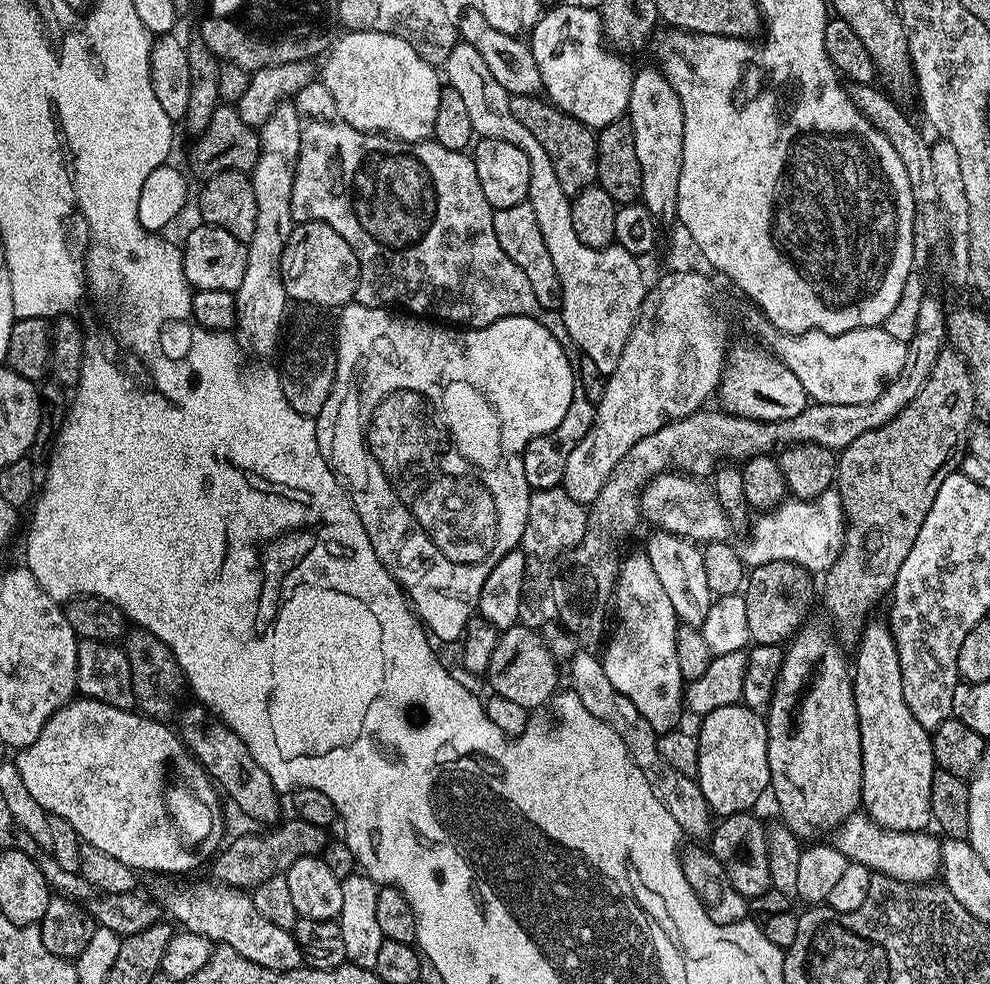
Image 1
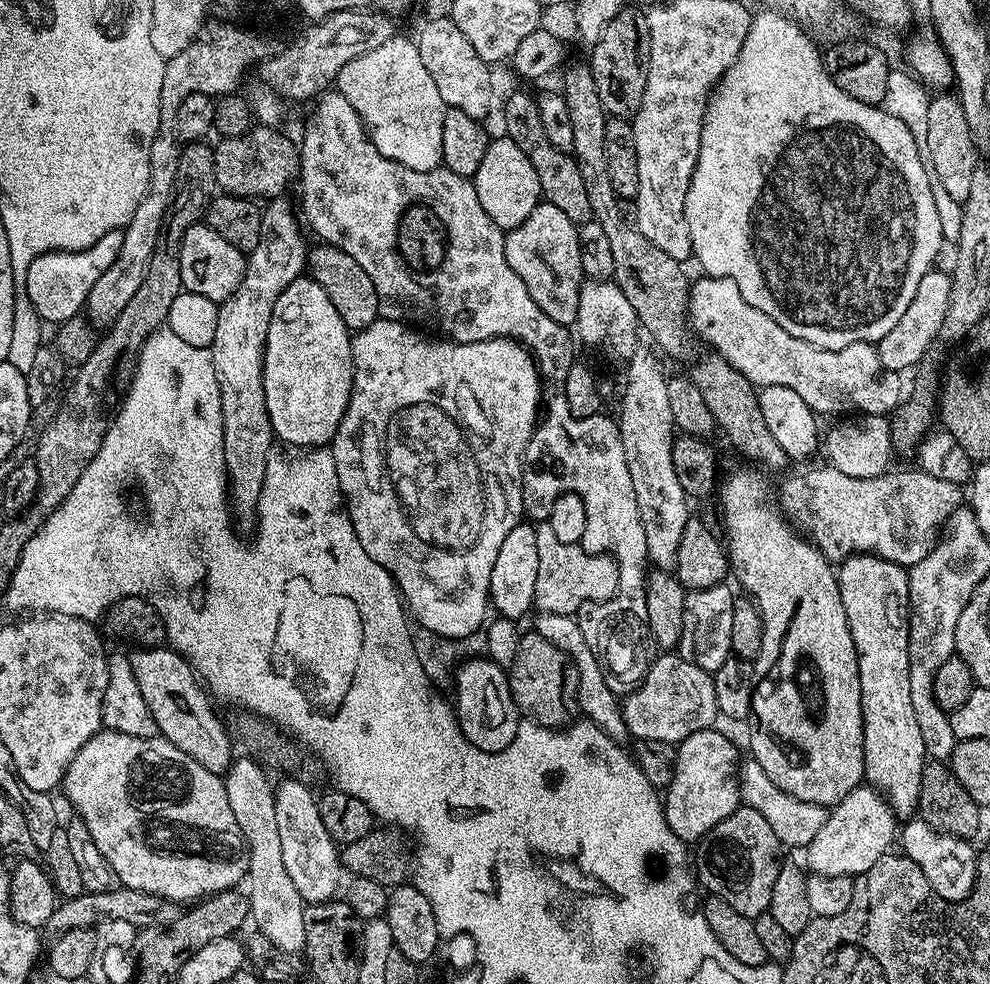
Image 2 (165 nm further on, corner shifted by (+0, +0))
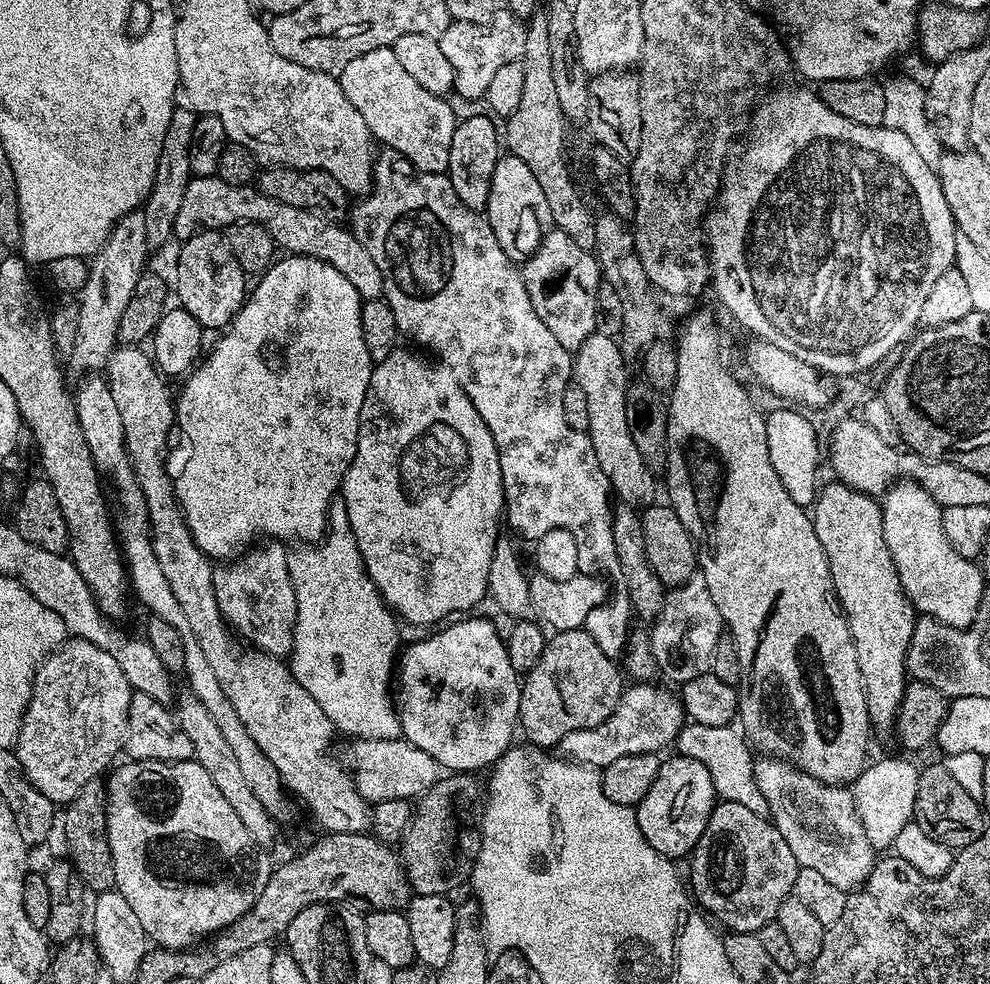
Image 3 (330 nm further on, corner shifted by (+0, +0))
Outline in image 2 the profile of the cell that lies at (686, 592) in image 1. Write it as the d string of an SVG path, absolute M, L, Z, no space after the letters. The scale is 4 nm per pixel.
M644 346L637 347L635 354L626 361L628 385L620 400L620 437L622 450L626 450L626 467L630 470L630 482L634 482L634 498L638 498L638 514L642 530L646 530L646 550L649 561L657 569L675 569L678 558L678 542L682 542L682 530L690 518L690 497L682 490L678 474L674 474L672 442L674 425L670 414L670 397L666 394L668 376L655 356Z

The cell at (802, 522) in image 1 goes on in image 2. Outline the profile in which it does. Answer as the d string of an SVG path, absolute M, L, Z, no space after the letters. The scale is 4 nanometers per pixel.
M823 467L812 468L801 476L790 477L778 488L778 504L789 521L811 540L830 562L843 562L847 556L853 554L871 554L909 569L913 564L922 562L926 554L930 554L948 519L962 504L961 485L944 482L921 470L889 470L883 476L874 478L852 478L850 474L842 474L842 470L837 468Z

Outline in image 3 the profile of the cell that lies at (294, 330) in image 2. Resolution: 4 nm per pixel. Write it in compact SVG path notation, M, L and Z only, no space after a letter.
M288 254L280 259L277 259L268 271L257 279L260 281L257 282L256 289L253 292L251 289L247 293L244 305L240 307L231 324L223 329L221 336L224 337L212 349L209 347L203 359L183 377L184 385L180 388L180 396L178 392L174 400L174 424L178 432L180 428L180 448L173 447L168 453L166 461L168 476L172 479L176 501L184 511L184 520L188 524L194 542L203 550L205 556L216 562L231 561L234 554L257 539L256 535L281 542L304 540L300 542L308 546L315 545L325 535L328 527L328 508L332 505L332 501L337 499L344 483L346 470L356 457L362 402L366 398L366 390L370 386L374 367L370 350L366 350L366 338L362 334L360 295L358 290L354 290L354 286L350 286L350 278L338 274L334 266L318 258Z

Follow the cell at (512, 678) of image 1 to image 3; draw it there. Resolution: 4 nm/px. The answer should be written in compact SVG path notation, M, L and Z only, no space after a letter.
M583 628L549 635L542 658L534 662L520 685L519 731L528 735L527 743L548 750L551 744L552 747L559 745L560 740L574 730L598 726L606 722L614 706L618 706L626 687L623 679L617 661L602 654L598 642Z

